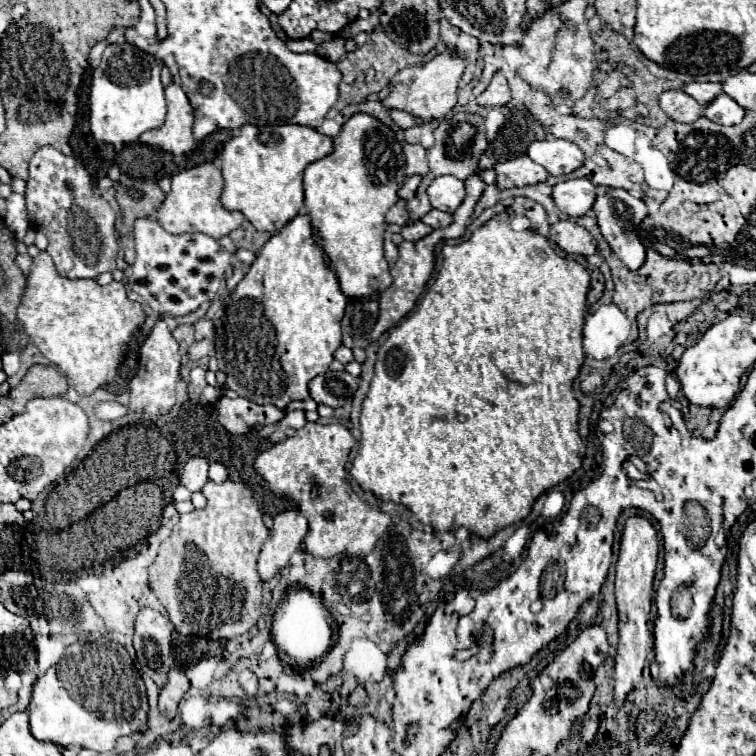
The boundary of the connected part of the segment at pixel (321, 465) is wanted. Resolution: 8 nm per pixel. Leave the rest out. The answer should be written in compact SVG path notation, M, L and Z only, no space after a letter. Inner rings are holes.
M306 422L306 426L296 430L294 436L258 454L254 462L256 472L262 474L270 490L276 496L292 498L298 504L300 512L308 518L310 530L304 538L304 544L306 550L316 558L332 558L342 552L366 556L376 548L376 542L392 528L390 516L366 504L348 482L346 460L354 444L354 436L342 424ZM314 488L326 490L320 494L320 500L312 498L310 490ZM324 510L330 510L332 518L326 520L322 516Z

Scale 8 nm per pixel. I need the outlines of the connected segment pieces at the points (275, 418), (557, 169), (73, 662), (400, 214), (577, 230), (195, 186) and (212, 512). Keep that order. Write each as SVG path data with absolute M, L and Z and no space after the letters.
M219 398L214 404L218 422L230 434L246 434L256 426L270 426L278 424L284 418L284 412L270 406L252 404L246 398Z
M558 138L532 142L528 148L528 156L536 164L544 166L552 176L568 176L584 164L582 150L576 144Z
M104 638L96 642L86 642L86 646L82 648L82 654L60 660L42 678L38 678L32 688L32 700L30 700L28 712L30 712L32 736L36 740L54 742L64 748L80 746L96 752L108 752L116 746L116 740L120 736L132 736L136 732L148 730L148 720L146 720L148 698L146 698L144 680L136 670L126 648L120 646L118 642L104 640Z
M398 200L398 204L396 204L396 206L392 206L392 208L390 208L390 212L386 214L386 222L404 226L404 224L406 224L406 220L408 220L408 214L406 214L406 202L404 202L404 200Z
M560 220L550 226L550 240L564 250L566 254L592 256L596 252L596 240L584 226L578 226L570 220Z
M212 162L196 166L192 170L178 172L172 178L172 190L166 194L164 204L156 212L156 220L160 226L170 234L186 234L186 232L202 232L212 238L222 238L236 230L244 222L242 212L228 212L222 202L220 194L224 188L224 178L220 168L216 168Z
M226 480L224 484L208 482L202 492L208 498L208 506L204 510L180 514L170 538L164 540L156 562L150 566L150 588L180 634L230 640L254 628L262 614L262 580L256 572L256 560L264 540L268 538L268 528L264 526L258 502L252 498L246 484L232 480Z

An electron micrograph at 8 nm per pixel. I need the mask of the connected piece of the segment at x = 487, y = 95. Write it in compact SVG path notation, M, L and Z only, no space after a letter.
M496 72L492 76L492 82L488 84L488 88L476 98L476 102L480 106L488 106L488 108L490 106L506 106L510 100L512 100L512 94L510 94L508 82L502 72Z

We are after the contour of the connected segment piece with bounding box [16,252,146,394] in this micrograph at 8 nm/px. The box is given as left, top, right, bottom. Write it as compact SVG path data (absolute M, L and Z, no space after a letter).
M40 252L34 258L30 266L28 282L24 286L22 302L18 304L16 314L18 320L24 324L24 330L30 336L30 340L36 344L36 348L66 374L68 382L74 386L78 394L92 394L94 390L114 380L132 332L138 330L138 326L142 326L146 320L144 308L126 296L122 282L112 280L110 284L100 286L96 280L88 280L88 278L86 280L64 278L56 272L48 252Z

